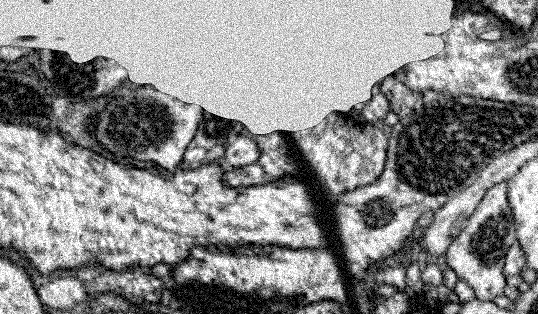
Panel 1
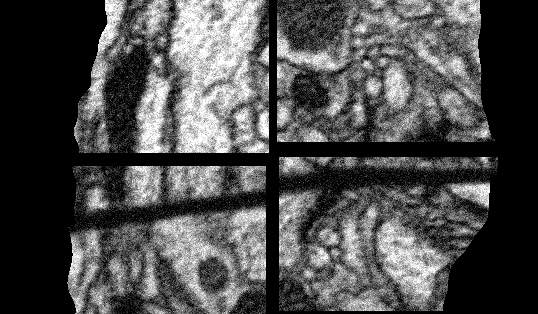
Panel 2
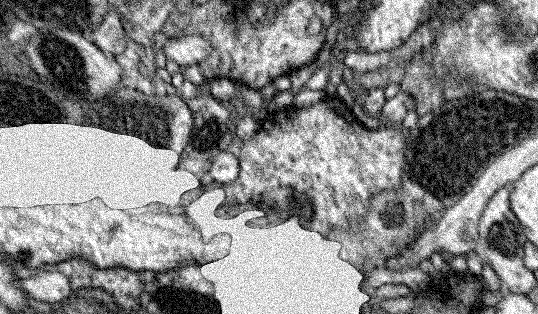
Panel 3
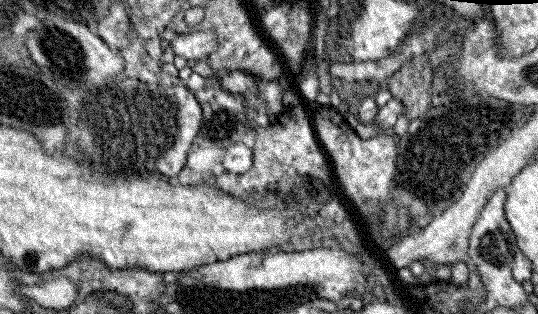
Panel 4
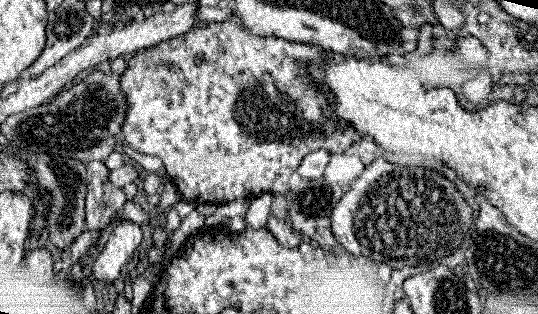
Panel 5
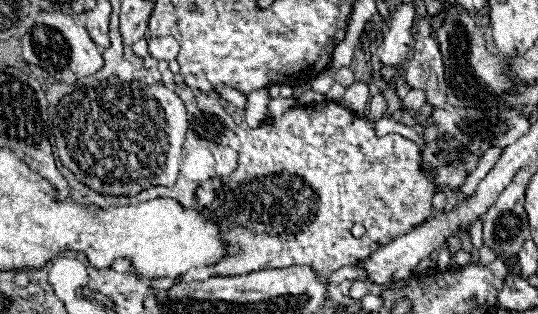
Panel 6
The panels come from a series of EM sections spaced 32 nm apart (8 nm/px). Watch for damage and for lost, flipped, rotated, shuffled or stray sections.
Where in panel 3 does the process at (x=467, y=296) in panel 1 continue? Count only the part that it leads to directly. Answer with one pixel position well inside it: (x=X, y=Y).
(x=493, y=280)

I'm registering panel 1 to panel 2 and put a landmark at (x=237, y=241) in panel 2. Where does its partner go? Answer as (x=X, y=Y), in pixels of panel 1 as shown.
(x=341, y=189)

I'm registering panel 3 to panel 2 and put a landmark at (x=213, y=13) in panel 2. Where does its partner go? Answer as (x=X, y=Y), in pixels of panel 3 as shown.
(x=116, y=228)

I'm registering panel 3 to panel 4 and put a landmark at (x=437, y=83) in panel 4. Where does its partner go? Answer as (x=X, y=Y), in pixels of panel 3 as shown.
(x=449, y=75)

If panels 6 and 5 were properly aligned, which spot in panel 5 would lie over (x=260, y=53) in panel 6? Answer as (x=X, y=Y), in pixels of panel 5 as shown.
(x=243, y=266)

